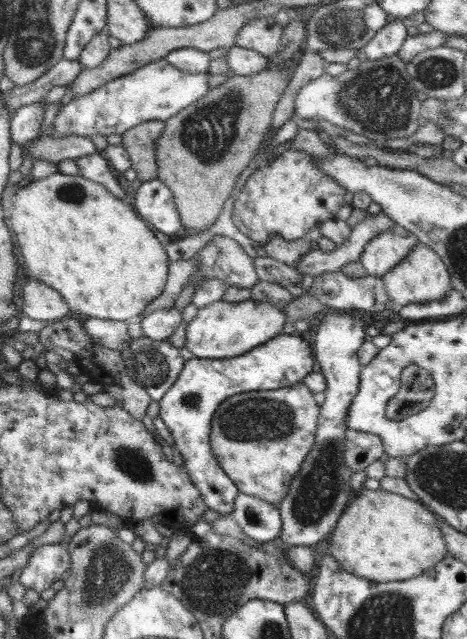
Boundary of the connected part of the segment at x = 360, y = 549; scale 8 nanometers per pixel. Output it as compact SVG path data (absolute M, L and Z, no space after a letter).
M363 488L339 517L327 549L345 571L370 581L402 581L431 570L447 555L437 517L423 503L381 488Z

